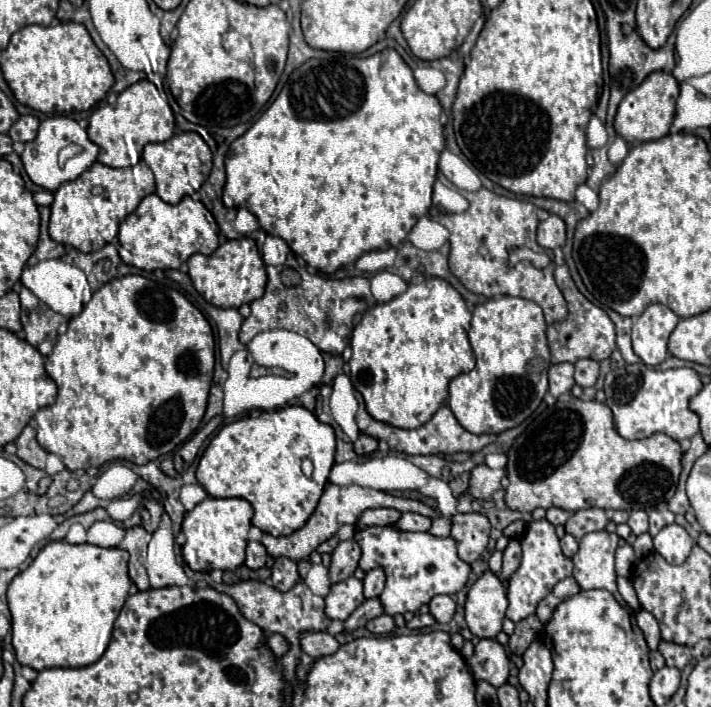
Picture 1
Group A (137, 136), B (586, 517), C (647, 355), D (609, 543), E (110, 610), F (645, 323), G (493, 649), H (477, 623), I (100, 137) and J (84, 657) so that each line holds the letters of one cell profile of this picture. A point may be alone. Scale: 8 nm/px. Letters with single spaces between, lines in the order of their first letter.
A I
B
C F
D
E J
G
H

